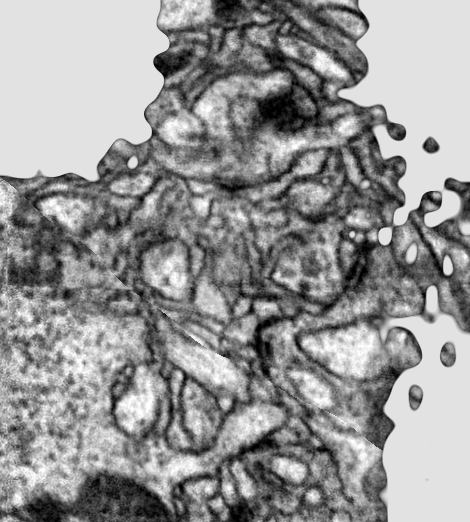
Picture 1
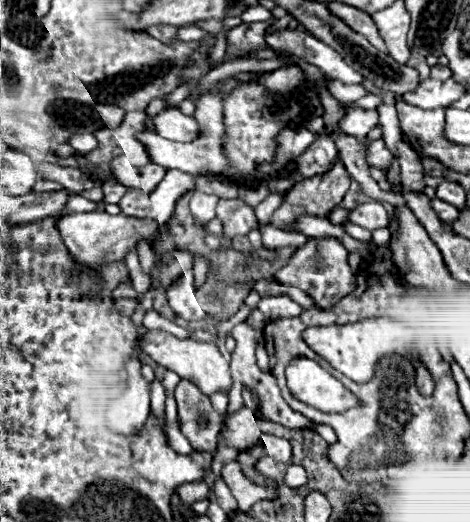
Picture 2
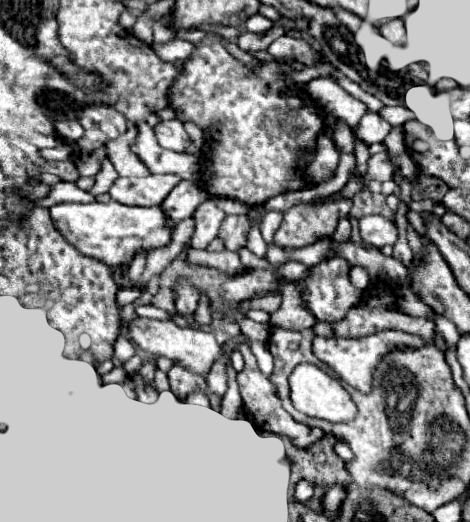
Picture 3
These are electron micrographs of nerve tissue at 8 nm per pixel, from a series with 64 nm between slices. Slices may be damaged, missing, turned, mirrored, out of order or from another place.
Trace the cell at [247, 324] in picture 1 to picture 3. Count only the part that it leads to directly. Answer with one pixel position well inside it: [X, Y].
[259, 400]

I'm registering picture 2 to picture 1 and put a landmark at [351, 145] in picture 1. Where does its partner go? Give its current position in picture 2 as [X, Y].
[357, 142]

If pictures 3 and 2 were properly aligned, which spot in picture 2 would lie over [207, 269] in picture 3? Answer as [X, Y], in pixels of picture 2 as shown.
[201, 257]

